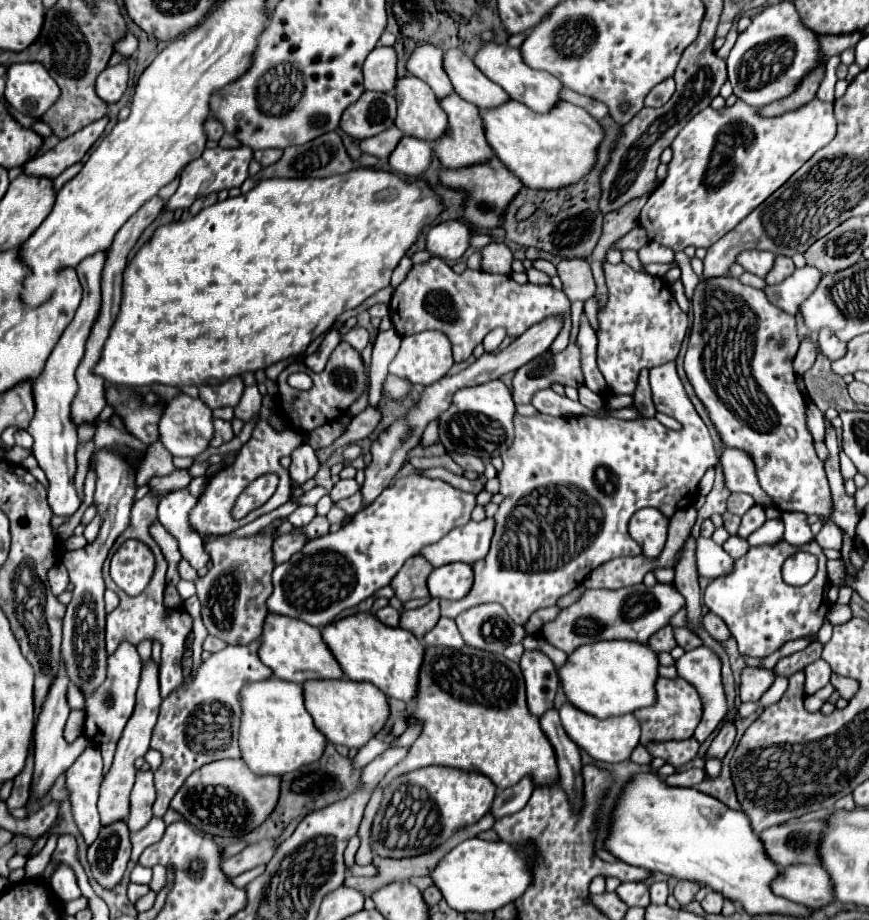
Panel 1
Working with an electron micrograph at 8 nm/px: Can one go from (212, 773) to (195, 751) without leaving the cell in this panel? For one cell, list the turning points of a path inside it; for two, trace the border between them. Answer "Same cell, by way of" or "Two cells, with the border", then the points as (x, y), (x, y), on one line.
Two cells, with the border (170, 808), (174, 795), (178, 793), (180, 787), (184, 785), (186, 779), (194, 771), (208, 763), (212, 763), (212, 761), (241, 758)

